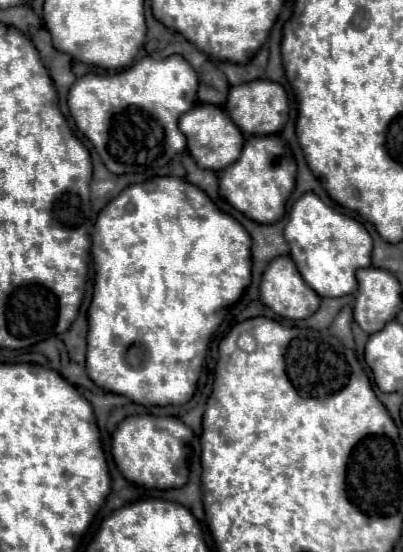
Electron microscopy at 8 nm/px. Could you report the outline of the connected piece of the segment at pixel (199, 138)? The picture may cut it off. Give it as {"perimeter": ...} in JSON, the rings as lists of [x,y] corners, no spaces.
{"perimeter":[[[197,103],[191,111],[183,113],[183,119],[179,119],[179,129],[187,137],[187,149],[199,167],[221,171],[223,167],[227,167],[227,163],[239,159],[239,151],[243,147],[243,133],[239,131],[239,127],[235,127],[235,123],[231,123],[231,117],[225,109],[209,103]]]}

